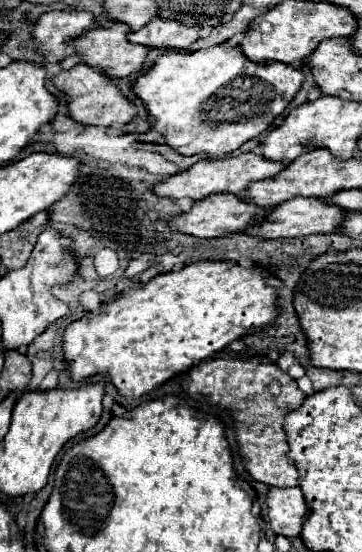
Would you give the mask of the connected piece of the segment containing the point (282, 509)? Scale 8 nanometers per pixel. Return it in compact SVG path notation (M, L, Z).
M270 488L266 496L270 528L274 534L300 534L306 516L306 502L302 490L296 488Z

